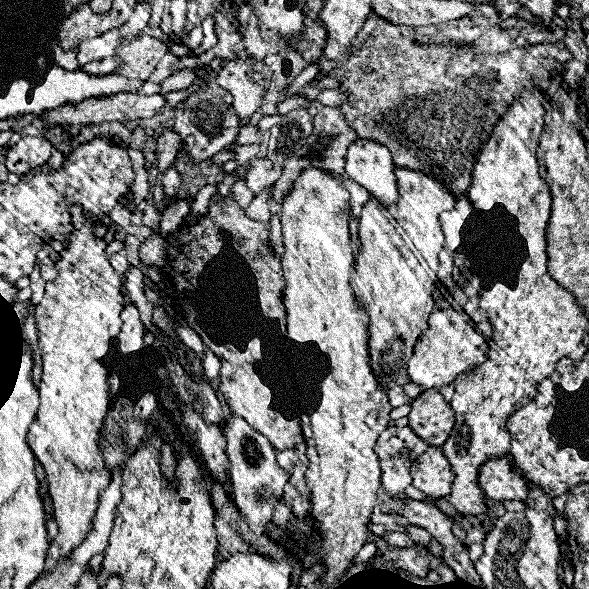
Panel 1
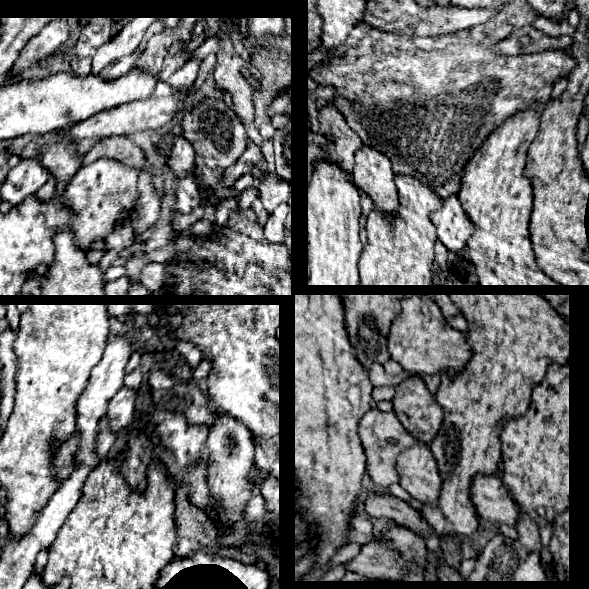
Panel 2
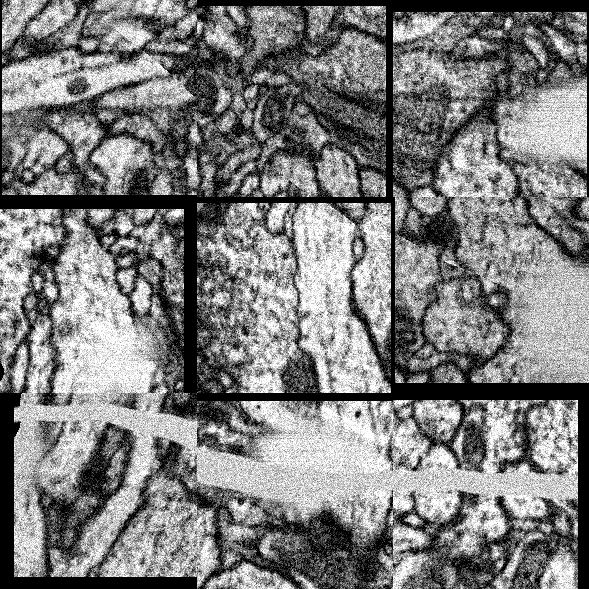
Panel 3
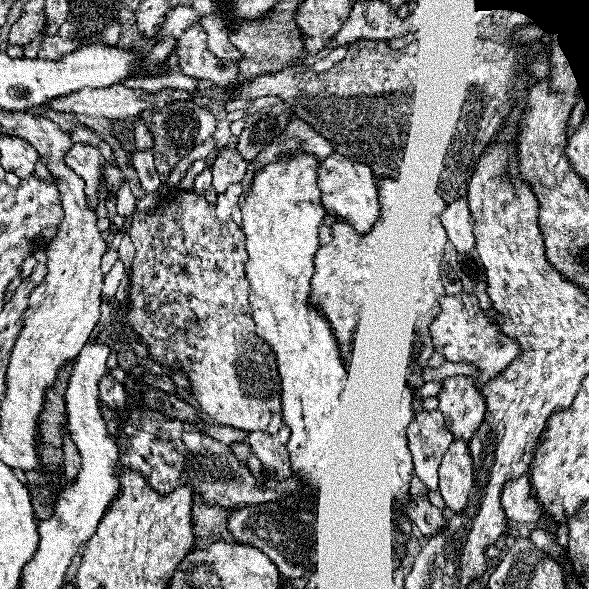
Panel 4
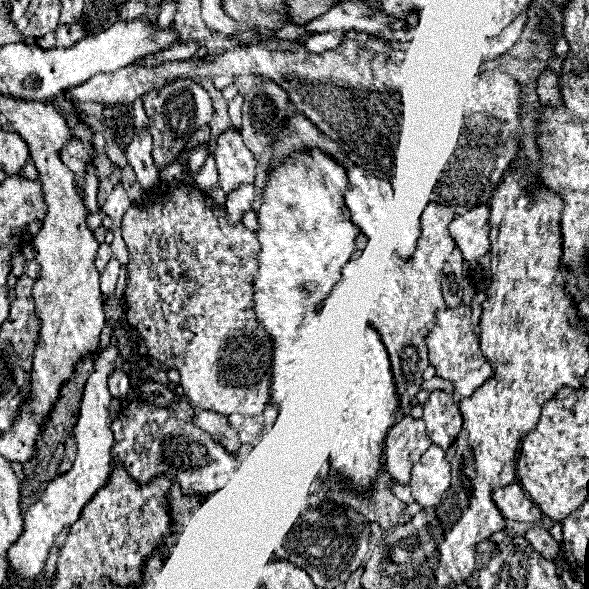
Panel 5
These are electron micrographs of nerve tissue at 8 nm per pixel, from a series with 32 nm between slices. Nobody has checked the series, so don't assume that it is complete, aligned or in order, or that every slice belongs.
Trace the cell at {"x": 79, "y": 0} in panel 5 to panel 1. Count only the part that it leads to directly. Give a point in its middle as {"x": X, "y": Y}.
{"x": 104, "y": 0}

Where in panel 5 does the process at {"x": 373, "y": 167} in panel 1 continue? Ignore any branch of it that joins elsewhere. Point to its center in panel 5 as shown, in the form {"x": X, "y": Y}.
{"x": 375, "y": 206}

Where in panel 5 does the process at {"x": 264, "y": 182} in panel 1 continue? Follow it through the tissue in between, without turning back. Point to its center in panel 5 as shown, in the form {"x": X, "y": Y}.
{"x": 234, "y": 162}

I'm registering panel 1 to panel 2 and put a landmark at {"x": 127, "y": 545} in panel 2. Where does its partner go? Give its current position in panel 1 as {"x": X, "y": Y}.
{"x": 172, "y": 553}

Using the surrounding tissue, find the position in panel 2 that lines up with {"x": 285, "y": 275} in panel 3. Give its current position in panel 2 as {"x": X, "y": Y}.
{"x": 282, "y": 276}

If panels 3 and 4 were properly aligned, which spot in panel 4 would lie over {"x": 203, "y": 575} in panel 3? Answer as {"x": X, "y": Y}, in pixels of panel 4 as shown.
{"x": 184, "y": 551}

